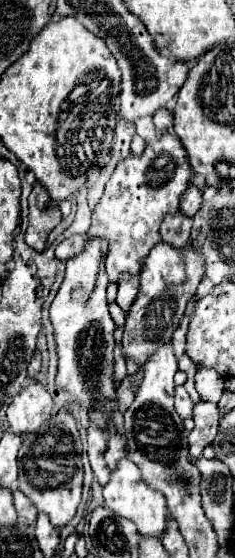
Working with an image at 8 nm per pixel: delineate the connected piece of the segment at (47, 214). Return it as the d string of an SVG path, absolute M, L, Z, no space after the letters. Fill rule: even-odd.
M35 183L29 195L29 227L25 235L27 245L35 251L43 251L49 233L59 225L59 221L59 203L51 199L49 191L41 183Z

